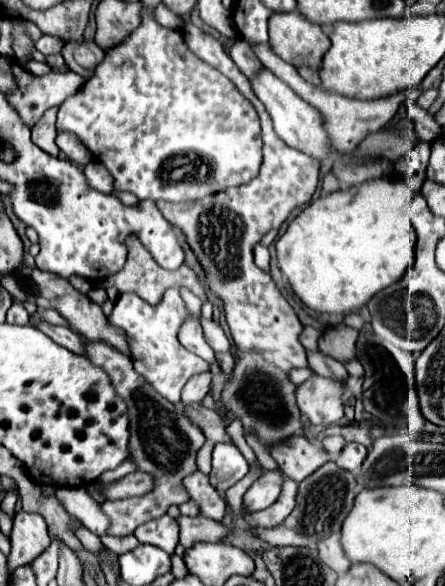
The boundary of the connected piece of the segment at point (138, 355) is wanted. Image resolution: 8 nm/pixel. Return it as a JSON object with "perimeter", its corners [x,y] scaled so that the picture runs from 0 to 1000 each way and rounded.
{"perimeter":[[[380,493],[357,520],[335,520],[299,500],[276,500],[263,510],[263,520],[245,541],[249,555],[285,568],[294,589],[294,613],[308,637],[317,637],[344,657],[344,664],[384,688],[402,688],[407,664],[429,643],[470,633],[470,619],[425,602],[398,578],[411,548],[420,548],[425,541],[429,534],[402,503],[402,493]]]}

